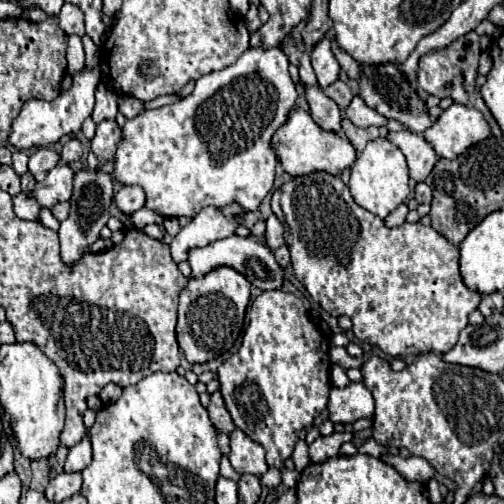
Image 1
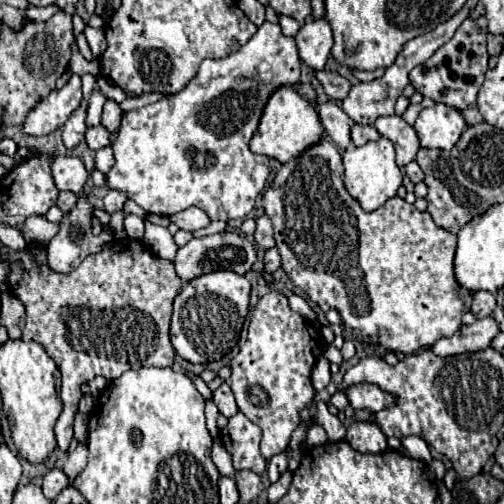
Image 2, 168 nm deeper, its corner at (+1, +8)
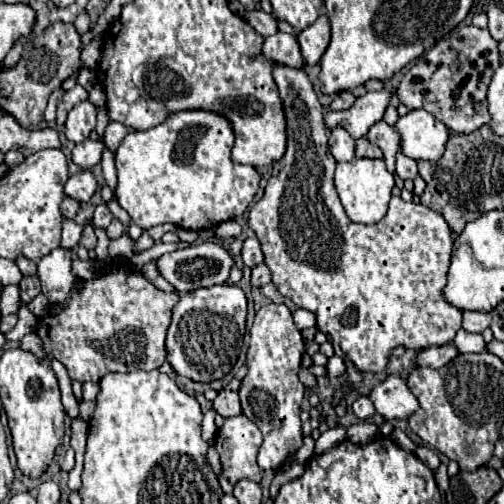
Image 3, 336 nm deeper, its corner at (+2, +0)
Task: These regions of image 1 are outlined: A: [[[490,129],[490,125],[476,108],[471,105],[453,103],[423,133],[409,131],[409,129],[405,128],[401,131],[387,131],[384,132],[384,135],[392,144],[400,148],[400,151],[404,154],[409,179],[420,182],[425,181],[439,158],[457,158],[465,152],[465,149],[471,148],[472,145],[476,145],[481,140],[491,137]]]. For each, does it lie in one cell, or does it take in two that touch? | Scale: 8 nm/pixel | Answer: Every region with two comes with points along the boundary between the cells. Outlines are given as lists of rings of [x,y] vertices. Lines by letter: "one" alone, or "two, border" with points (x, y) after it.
A: two, border (423, 133), (423, 138), (439, 157)

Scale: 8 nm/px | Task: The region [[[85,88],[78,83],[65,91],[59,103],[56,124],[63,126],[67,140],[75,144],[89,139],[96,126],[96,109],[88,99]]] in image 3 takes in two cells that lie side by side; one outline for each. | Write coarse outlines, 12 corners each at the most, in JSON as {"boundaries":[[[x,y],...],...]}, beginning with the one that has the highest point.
{"boundaries":[[[78,83],[64,92],[55,121],[65,127],[68,112],[87,100],[87,90]],[[89,100],[71,108],[63,130],[78,144],[96,126],[96,109]]]}

